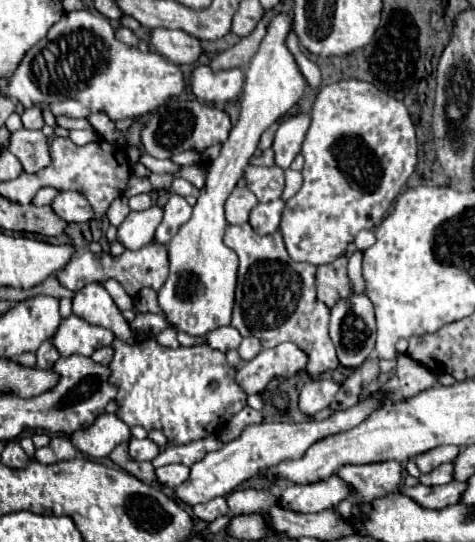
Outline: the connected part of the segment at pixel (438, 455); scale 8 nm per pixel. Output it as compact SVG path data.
M437 446L433 450L427 450L427 452L419 454L415 458L415 464L425 474L425 472L431 472L433 468L437 468L443 462L453 462L457 454L459 454L459 446Z

